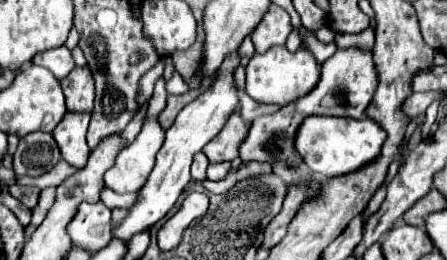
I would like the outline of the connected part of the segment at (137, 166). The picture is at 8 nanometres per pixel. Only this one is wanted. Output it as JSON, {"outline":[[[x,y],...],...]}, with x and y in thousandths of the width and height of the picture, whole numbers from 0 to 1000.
{"outline":[[[360,296],[360,304],[347,319],[347,350],[342,350],[342,373],[338,373],[338,388],[333,388],[333,419],[329,419],[329,450],[324,450],[324,473],[320,473],[320,488],[315,488],[315,512],[306,519],[306,535],[302,535],[289,565],[280,565],[280,573],[262,596],[253,642],[244,642],[244,650],[235,658],[235,673],[230,673],[235,712],[239,712],[244,727],[253,727],[257,742],[302,742],[302,735],[311,735],[311,719],[320,719],[320,704],[324,704],[333,658],[342,650],[342,635],[347,635],[347,596],[351,596],[351,581],[356,581],[356,565],[365,558],[365,535],[369,535],[369,504],[365,504],[365,488],[360,488],[356,465],[351,465],[356,435],[360,435],[365,412],[369,412],[369,373],[374,373],[369,304]]]}

